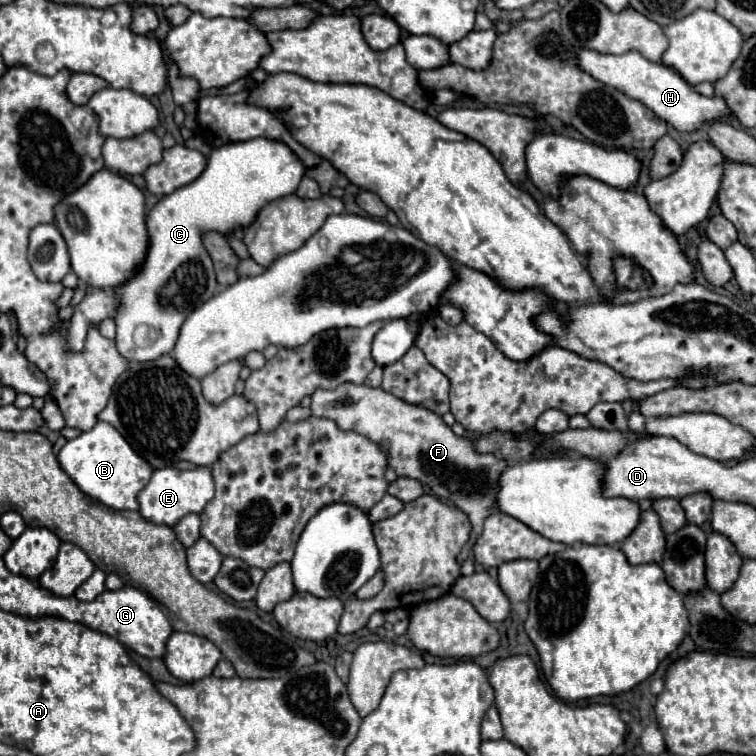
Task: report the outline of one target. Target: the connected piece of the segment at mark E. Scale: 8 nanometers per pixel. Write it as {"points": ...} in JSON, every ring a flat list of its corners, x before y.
{"points":[[175,467,153,471,145,489,137,495,139,515,151,523,175,527,185,515,201,515,205,505,213,499,213,477,207,467,197,467,193,471,179,471]]}

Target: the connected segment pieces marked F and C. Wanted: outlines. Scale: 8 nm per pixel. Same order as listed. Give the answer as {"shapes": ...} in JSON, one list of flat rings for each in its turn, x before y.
{"shapes":[[[339,385,335,391,323,391,317,389,317,393,311,395,311,413,313,417,325,417,335,421,343,431,355,431,365,437,369,437,373,443,381,445,387,453,389,467,395,469,399,477,413,477,421,481,427,489,431,489,433,495,437,495,443,501,451,501,457,509,461,509,469,521,471,521,471,537,463,547,457,560,462,563,472,557,473,543,483,531,483,521,489,513,495,509,495,495,497,495,497,477,501,475,501,469,505,469,505,461,497,461,497,457,481,457,479,453,473,453,473,441,467,441,465,437,457,437,451,427,447,427,439,415,435,415,429,409,409,405,391,393,383,391,381,387,367,387,367,385]],[[257,137,213,149,205,171,193,183,163,197,147,217,147,259,133,279,117,287,121,299,121,309,115,317,117,351,131,363,155,361,171,353,187,315,217,291,213,263,201,243,201,235,205,231,225,233,225,229,237,229,245,221,253,221,253,213,265,201,295,193,303,175,305,165,281,141]]]}

